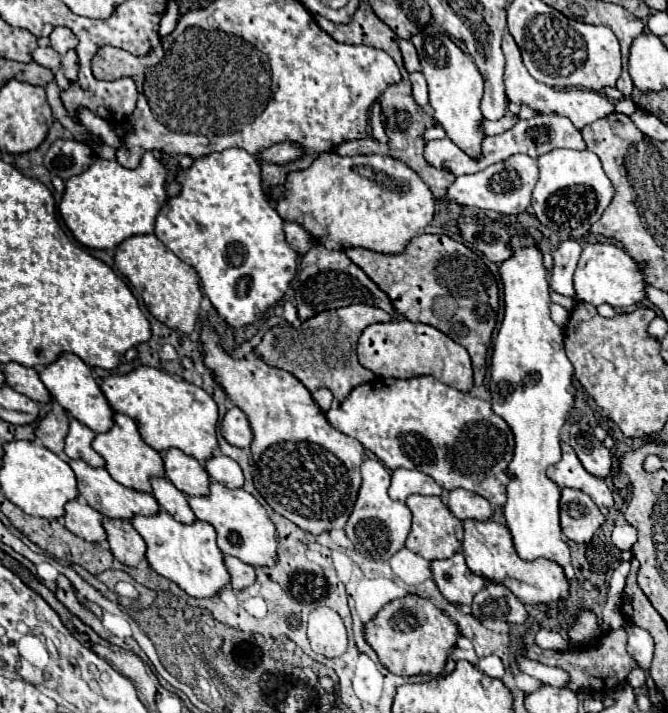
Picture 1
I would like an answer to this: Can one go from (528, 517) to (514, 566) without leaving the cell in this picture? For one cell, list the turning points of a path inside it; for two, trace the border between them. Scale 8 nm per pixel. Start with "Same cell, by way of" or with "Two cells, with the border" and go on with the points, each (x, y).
Two cells, with the border (506, 525), (511, 532), (515, 551), (517, 551), (517, 555), (521, 559), (534, 561), (540, 558), (547, 558), (557, 563)

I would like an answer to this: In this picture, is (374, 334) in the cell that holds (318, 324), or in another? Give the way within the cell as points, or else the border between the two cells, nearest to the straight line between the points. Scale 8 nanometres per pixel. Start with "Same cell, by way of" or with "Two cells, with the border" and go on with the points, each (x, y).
Two cells, with the border (376, 378), (372, 371), (365, 369), (359, 363), (356, 352), (357, 343), (365, 327), (375, 323), (386, 323), (394, 320)

